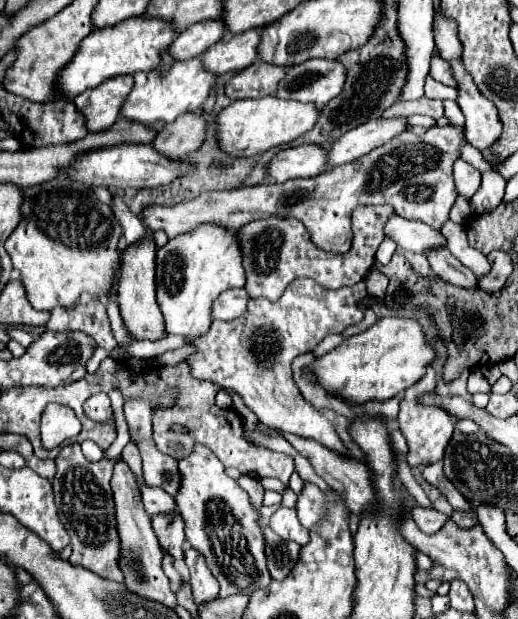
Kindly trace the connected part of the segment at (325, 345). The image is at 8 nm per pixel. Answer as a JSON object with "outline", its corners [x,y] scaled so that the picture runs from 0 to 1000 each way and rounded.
{"outline":[[[635,541],[631,548],[624,548],[612,561],[608,561],[608,577],[620,577],[620,574],[627,574],[627,570],[635,570],[639,564],[647,564],[651,557],[647,557],[647,548],[651,548],[651,557],[662,551],[662,544],[654,544],[654,541]]]}

